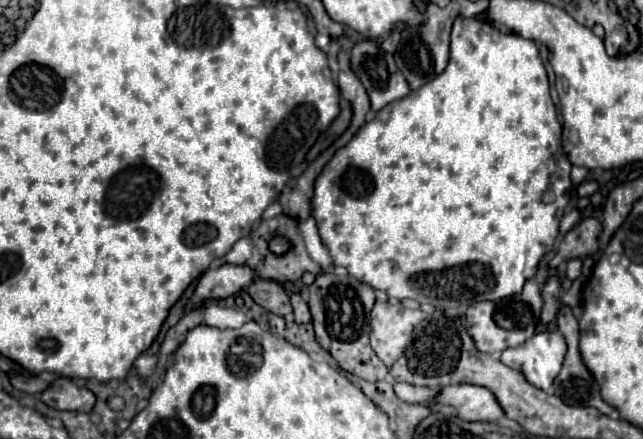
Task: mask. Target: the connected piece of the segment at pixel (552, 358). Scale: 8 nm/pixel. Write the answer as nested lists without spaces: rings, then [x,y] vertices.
[[[558,331],[538,333],[524,345],[502,351],[502,363],[524,373],[524,379],[542,391],[552,387],[566,355],[566,341]]]

